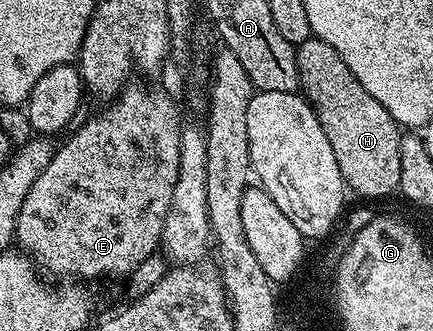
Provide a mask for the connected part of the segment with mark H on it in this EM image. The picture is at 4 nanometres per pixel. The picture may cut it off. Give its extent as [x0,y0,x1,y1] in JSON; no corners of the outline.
[296,38,402,200]

